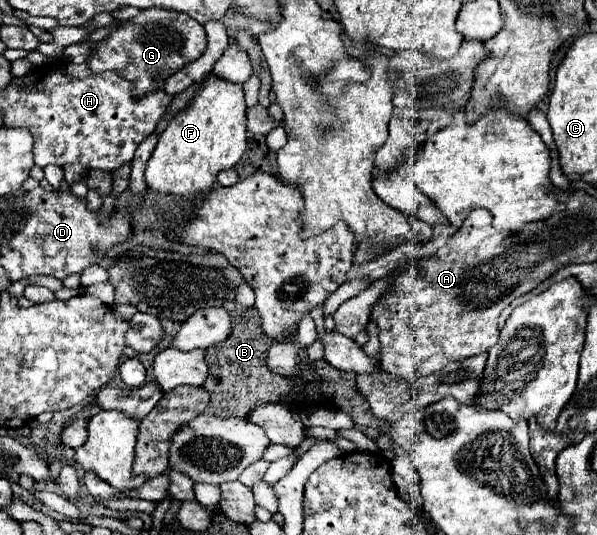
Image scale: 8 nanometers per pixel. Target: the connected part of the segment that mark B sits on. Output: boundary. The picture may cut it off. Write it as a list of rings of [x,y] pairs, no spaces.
[[[236,305],[230,313],[232,317],[232,333],[222,343],[212,345],[206,349],[206,363],[208,363],[208,377],[204,381],[204,389],[210,393],[210,403],[206,407],[206,413],[214,413],[216,417],[248,417],[248,413],[266,403],[284,403],[292,401],[294,407],[300,403],[300,407],[314,407],[316,397],[324,397],[324,393],[332,393],[332,405],[344,413],[348,413],[356,425],[366,427],[378,427],[380,419],[376,419],[368,407],[366,397],[356,387],[356,375],[350,371],[340,371],[328,365],[324,359],[320,361],[308,361],[306,351],[300,351],[300,363],[298,371],[292,377],[282,377],[270,371],[266,365],[268,349],[276,343],[290,343],[296,339],[296,331],[288,333],[288,337],[276,341],[268,339],[268,335],[262,331],[260,315],[254,311],[254,307]]]

